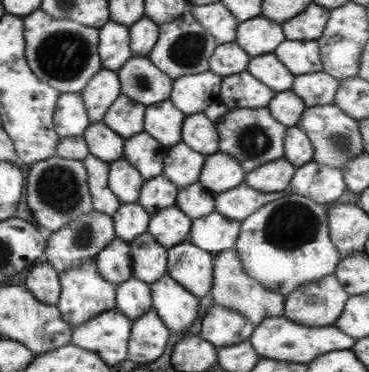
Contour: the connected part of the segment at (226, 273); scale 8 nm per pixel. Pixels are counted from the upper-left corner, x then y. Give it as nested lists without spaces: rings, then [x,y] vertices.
[[[234,247],[220,251],[213,257],[213,279],[211,296],[214,303],[222,308],[227,308],[248,319],[256,326],[261,320],[268,317],[282,316],[284,296],[269,291],[242,271],[238,253]]]

